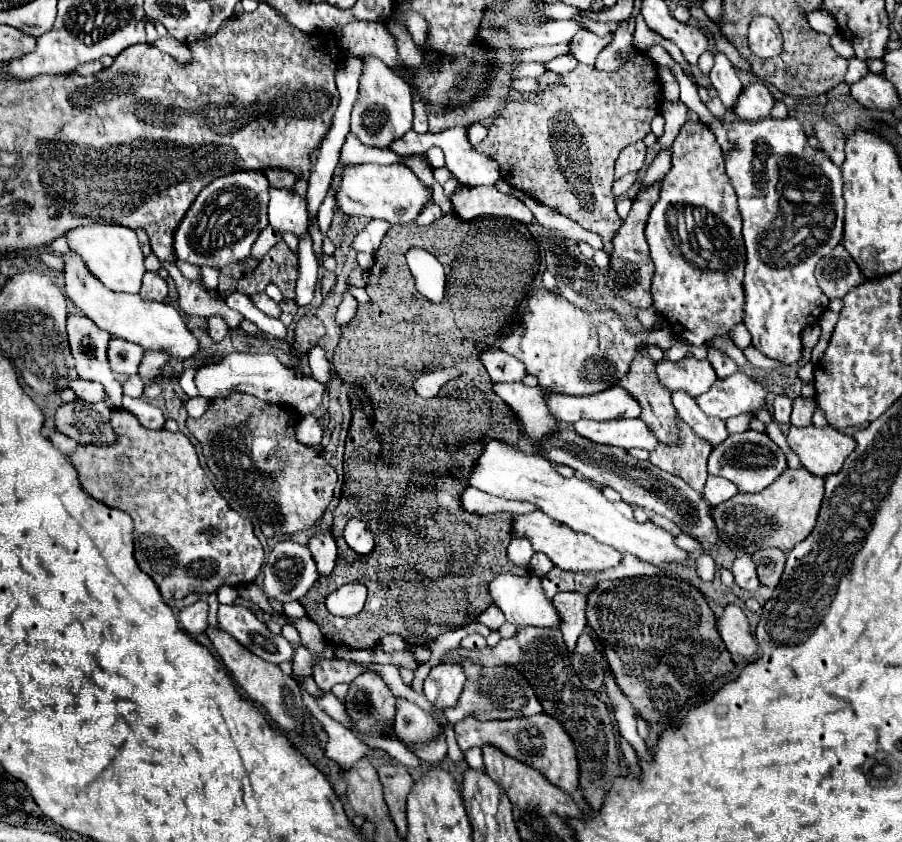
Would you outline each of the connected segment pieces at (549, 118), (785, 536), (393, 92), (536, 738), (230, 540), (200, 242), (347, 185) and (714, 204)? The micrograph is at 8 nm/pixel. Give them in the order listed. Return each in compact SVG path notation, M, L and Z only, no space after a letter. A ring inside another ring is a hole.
M634 48L628 62L616 72L602 72L596 66L578 64L572 72L560 74L558 84L546 84L534 96L510 100L490 124L490 132L476 146L476 152L494 158L500 164L502 180L510 186L516 186L544 206L568 216L582 228L600 234L604 240L604 252L610 254L612 238L622 222L616 214L612 194L614 162L624 146L642 140L650 132L650 122L660 112L660 92L656 62L652 62L642 50Z
M788 468L784 476L772 482L764 492L758 492L756 496L736 494L730 500L714 506L712 516L716 520L722 542L736 552L752 554L760 548L770 548L770 546L788 552L798 542L802 542L808 536L808 532L812 532L822 504L822 496L824 496L822 478L808 474L806 468L796 468L796 470ZM762 506L770 506L772 510L762 514Z
M360 56L362 76L360 76L360 96L352 108L352 132L366 146L388 148L394 138L400 138L404 132L412 130L412 92L410 84L388 68L376 56Z
M540 712L534 716L522 716L512 720L490 720L480 722L474 716L467 716L454 724L454 734L460 750L468 750L472 746L484 746L484 744L496 744L496 748L504 748L510 756L516 756L524 760L524 764L532 764L532 768L544 772L544 776L556 784L558 788L564 788L564 792L574 792L578 786L578 758L576 758L576 746L568 732L562 728L560 722L552 720L552 716Z
M124 408L112 410L110 426L116 432L114 444L80 444L68 460L76 468L80 486L88 496L130 514L134 520L134 558L140 570L156 582L164 602L182 600L192 592L210 594L222 584L254 582L264 562L264 548L254 534L252 522L234 512L212 486L192 442L182 432L148 430Z
M240 170L212 180L212 184L196 196L174 230L172 246L176 260L222 270L230 262L248 258L258 234L268 226L268 190L270 184L258 170Z
M358 164L346 166L340 172L340 184L336 188L336 206L346 216L366 216L372 220L386 220L390 224L408 224L412 222L422 206L432 200L430 190L402 164L380 166L380 164Z
M686 122L672 146L672 166L660 184L660 198L652 206L646 222L646 240L654 262L652 300L654 308L670 322L674 334L692 346L708 346L714 336L726 336L734 324L742 322L744 308L744 240L736 192L726 178L724 158L716 138L704 124Z

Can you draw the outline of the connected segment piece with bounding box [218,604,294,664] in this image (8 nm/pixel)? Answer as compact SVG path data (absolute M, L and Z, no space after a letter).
M220 604L218 624L222 630L230 632L244 648L252 654L272 662L292 662L294 648L282 634L272 634L256 614L240 604Z

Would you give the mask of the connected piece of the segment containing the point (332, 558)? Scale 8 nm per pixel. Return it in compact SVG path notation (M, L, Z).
M322 532L322 534L310 536L308 548L316 560L318 572L330 574L336 564L336 540L334 540L332 532Z

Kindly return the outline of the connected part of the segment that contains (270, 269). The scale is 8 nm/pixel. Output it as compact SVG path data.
M280 240L258 264L258 268L242 276L238 280L238 292L242 294L254 294L262 292L266 284L274 282L284 298L292 300L294 298L294 288L296 288L296 278L298 278L298 256Z

